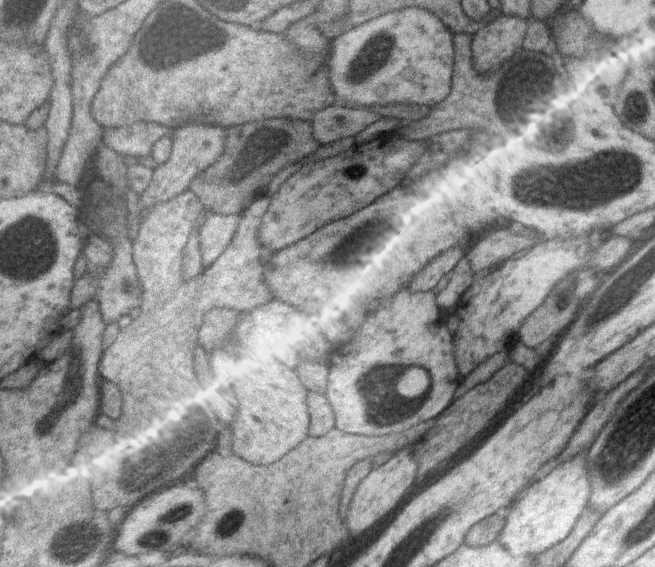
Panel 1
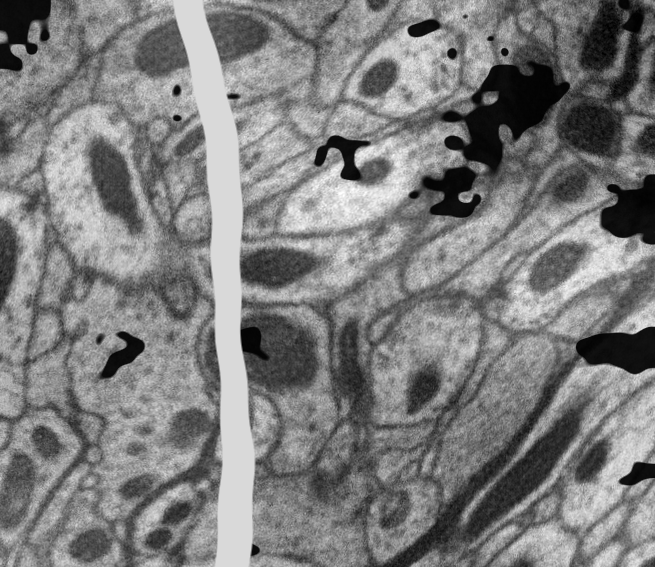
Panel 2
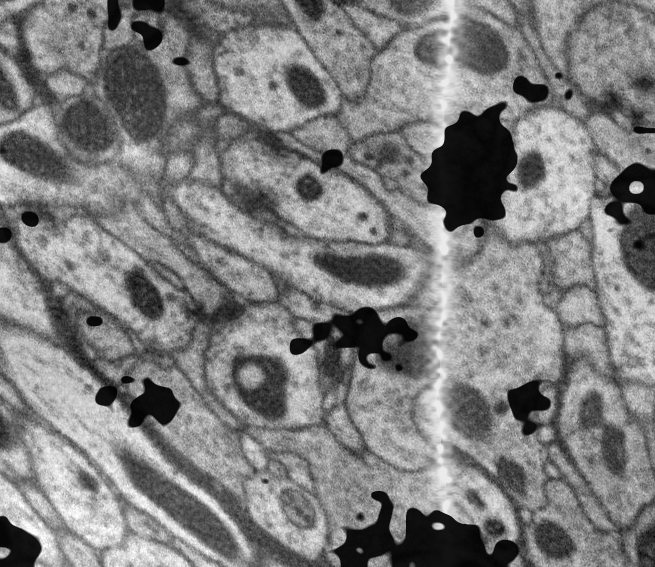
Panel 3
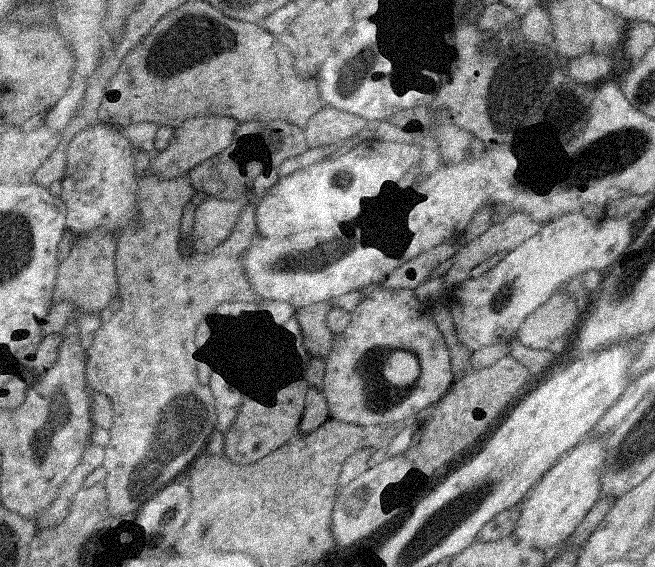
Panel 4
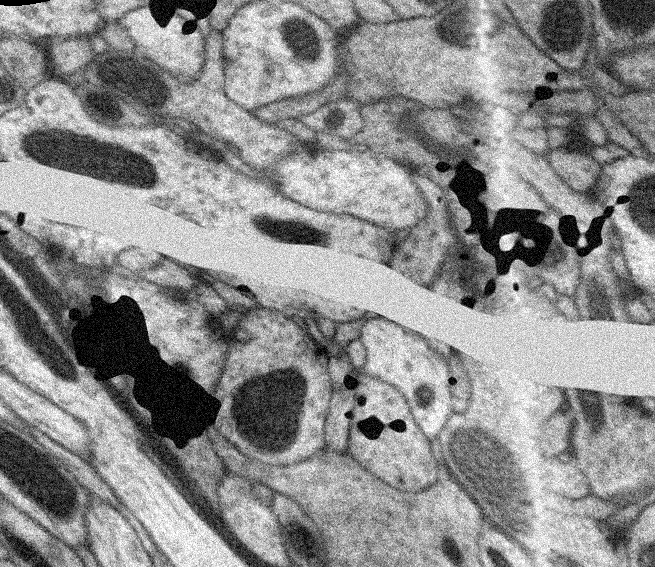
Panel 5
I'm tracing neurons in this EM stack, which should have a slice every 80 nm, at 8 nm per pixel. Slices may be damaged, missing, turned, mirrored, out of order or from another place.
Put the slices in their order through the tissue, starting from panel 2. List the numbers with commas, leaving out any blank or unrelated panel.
2, 3, 4, 1, 5

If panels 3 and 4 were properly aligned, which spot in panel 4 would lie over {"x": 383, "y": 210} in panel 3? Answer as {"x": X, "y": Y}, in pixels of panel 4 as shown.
{"x": 271, "y": 202}

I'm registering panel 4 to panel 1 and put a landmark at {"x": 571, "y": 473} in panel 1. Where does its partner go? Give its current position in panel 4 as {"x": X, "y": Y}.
{"x": 571, "y": 476}

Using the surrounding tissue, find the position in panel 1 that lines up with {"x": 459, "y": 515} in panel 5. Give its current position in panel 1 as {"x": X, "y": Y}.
{"x": 215, "y": 481}

